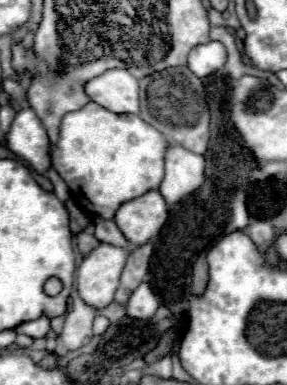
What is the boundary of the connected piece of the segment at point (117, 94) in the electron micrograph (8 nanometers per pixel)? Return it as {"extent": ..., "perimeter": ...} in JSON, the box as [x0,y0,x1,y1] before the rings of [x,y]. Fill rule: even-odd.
{"extent":[85,69,139,113],"perimeter":[[[107,69],[85,85],[85,93],[113,113],[139,113],[139,85],[127,69]]]}

